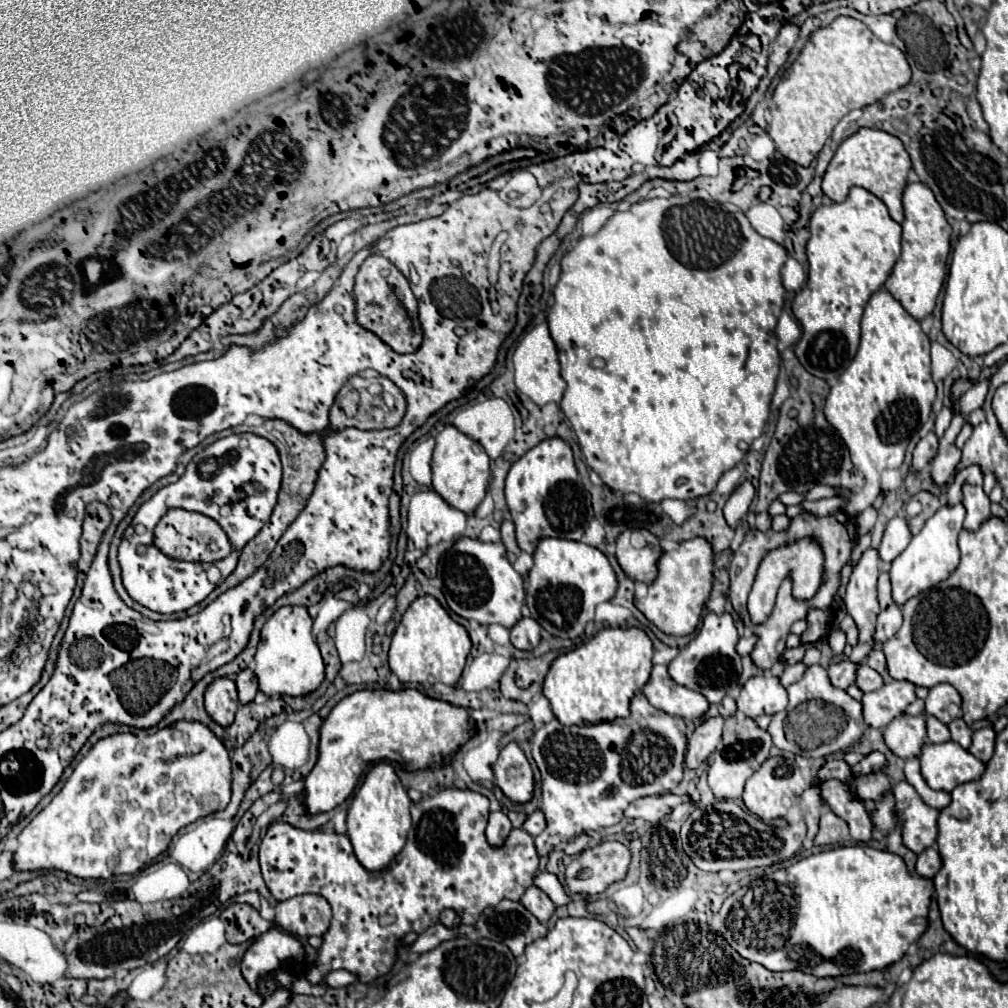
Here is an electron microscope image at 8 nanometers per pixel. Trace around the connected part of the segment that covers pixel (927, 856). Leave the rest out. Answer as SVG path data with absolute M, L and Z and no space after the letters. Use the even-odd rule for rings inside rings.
M928 847L926 851L922 851L918 855L918 863L916 863L916 873L918 875L932 879L940 871L940 867L942 867L942 857L940 857L936 847Z

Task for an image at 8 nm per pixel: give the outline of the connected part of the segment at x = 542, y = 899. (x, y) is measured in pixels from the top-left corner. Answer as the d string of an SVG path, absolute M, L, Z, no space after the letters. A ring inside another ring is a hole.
M528 887L526 893L522 895L520 903L540 921L540 923L548 923L548 919L554 915L554 903L550 901L550 897L540 891L538 887Z

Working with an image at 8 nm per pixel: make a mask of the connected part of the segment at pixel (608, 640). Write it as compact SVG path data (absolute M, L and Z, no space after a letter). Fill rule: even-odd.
M602 629L592 641L560 655L544 681L554 717L562 725L584 725L614 721L630 715L630 701L650 679L654 647L650 637L638 629Z

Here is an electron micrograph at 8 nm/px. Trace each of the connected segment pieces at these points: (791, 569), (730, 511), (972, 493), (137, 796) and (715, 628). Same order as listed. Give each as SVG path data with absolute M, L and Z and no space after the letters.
M800 539L792 545L784 545L784 547L770 551L758 569L756 581L754 581L750 597L748 597L748 613L750 613L750 619L754 621L754 624L761 624L767 620L774 608L779 585L786 577L794 581L794 597L796 599L810 599L820 589L822 563L824 563L822 549L812 539Z
M740 483L734 493L728 497L724 505L724 517L730 525L740 525L740 521L749 512L749 506L756 494L756 489L752 483Z
M964 485L964 509L966 509L966 521L964 521L964 529L966 531L976 531L980 527L980 523L984 523L984 519L988 519L990 515L990 499L984 493L982 487L976 485Z
M178 721L152 735L118 733L100 739L76 765L62 791L18 835L14 871L64 871L80 879L134 875L162 855L180 827L224 809L230 801L230 759L222 741L202 723Z
M708 613L702 621L698 635L668 665L668 673L678 685L684 685L692 691L698 691L710 703L718 705L726 695L734 693L738 687L742 663L740 663L740 655L736 653L736 643L738 643L738 631L734 627L732 617L728 613L722 613L722 615Z

